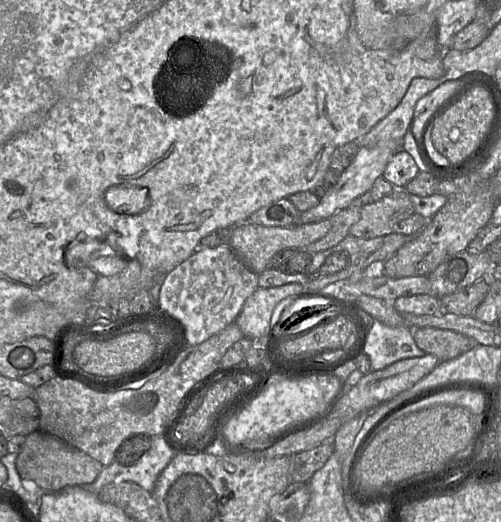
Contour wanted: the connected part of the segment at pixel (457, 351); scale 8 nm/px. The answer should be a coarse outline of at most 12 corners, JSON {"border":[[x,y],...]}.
{"border":[[432,327],[414,329],[421,350],[440,362],[478,344],[458,332]]}

